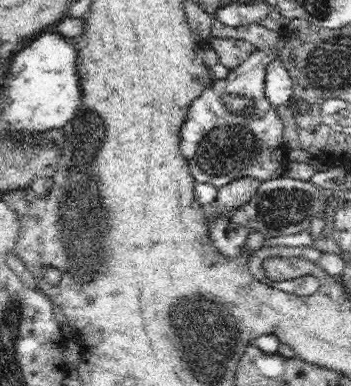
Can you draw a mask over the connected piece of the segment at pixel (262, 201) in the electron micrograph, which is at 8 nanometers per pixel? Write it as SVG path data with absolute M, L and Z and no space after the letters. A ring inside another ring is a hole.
M274 176L262 181L252 199L236 211L221 213L218 219L208 221L209 236L221 254L232 258L247 246L248 234L256 231L264 237L299 234L309 229L314 217L325 214L326 191L312 181L298 180L286 176Z

